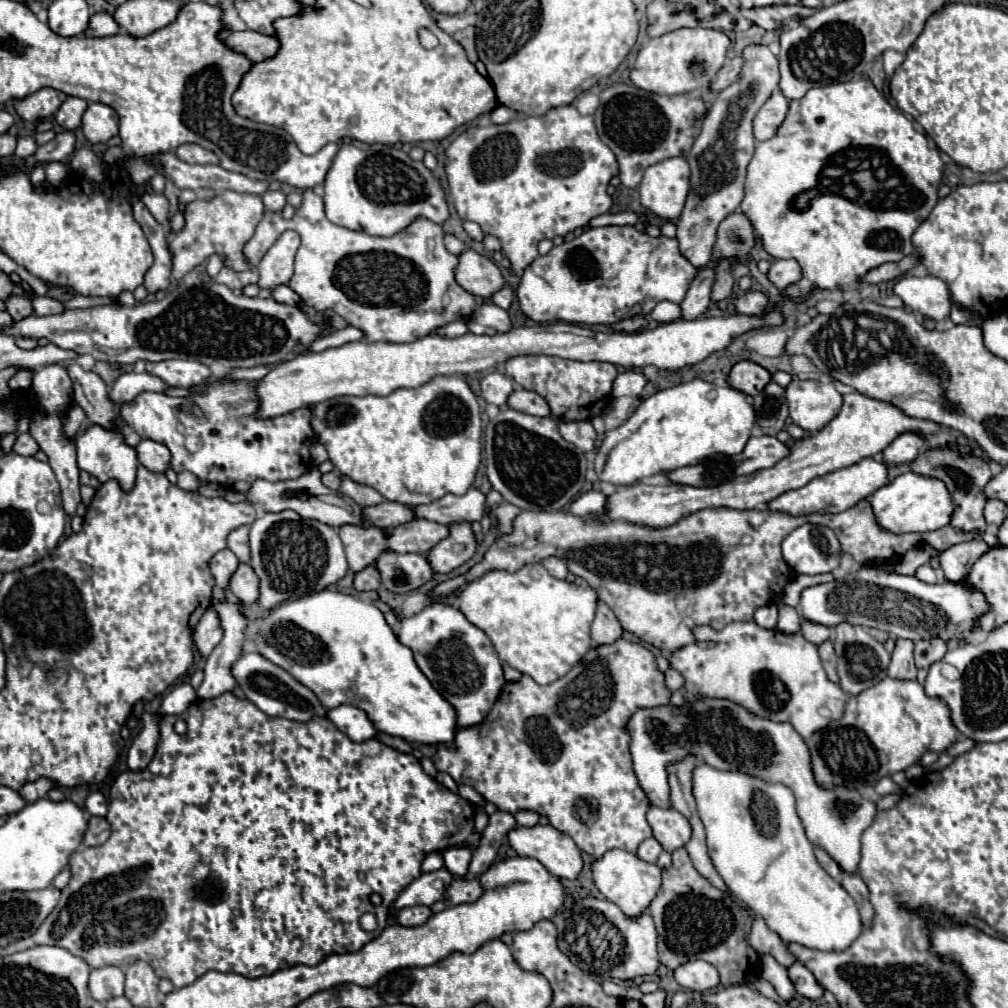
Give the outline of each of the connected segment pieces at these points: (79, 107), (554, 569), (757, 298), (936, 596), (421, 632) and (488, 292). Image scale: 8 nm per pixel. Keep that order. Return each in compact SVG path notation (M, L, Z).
M68 96L60 110L56 112L56 122L64 128L64 130L76 130L80 128L82 124L82 114L84 110L88 108L88 102L82 100L82 98L74 98L74 96Z
M546 558L546 560L542 560L542 564L546 566L546 570L554 576L554 578L558 578L558 580L566 580L566 576L568 576L568 566L566 566L566 562L562 562L560 558Z
M752 290L740 294L740 296L734 300L736 312L738 312L738 314L748 314L748 316L760 314L760 312L766 308L766 304L768 304L768 298L766 298L762 292L752 292Z
M868 566L850 572L844 580L804 588L800 596L802 618L822 622L824 626L854 622L864 628L880 628L894 638L906 640L942 638L944 642L958 640L964 644L970 640L978 620L988 614L988 610L986 596L966 584L926 584L914 576L900 576Z
M432 602L422 612L400 620L398 640L414 652L422 674L452 704L458 726L476 726L486 718L506 680L490 638L470 624L460 610Z
M466 250L460 254L460 264L456 270L456 282L470 294L490 300L494 292L506 286L500 268L486 256Z

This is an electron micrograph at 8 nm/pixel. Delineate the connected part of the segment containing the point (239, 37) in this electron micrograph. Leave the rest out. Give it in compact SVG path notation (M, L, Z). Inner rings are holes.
M222 28L218 32L218 38L222 44L226 44L230 50L248 56L252 62L266 60L276 54L278 40L274 36L266 36L254 30L232 30Z

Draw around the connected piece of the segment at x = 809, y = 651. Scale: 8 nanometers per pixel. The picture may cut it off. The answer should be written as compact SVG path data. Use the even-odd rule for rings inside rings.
M750 620L732 622L722 630L696 626L692 634L696 642L668 656L670 668L684 676L684 698L688 702L700 698L730 700L754 716L792 724L804 740L842 716L848 694L826 678L818 648L800 632L788 636L780 630L760 628ZM698 642L714 642L714 646L704 648Z

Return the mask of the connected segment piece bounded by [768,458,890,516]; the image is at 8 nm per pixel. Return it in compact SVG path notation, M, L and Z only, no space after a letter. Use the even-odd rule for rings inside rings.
M864 458L862 462L856 462L852 466L834 470L830 474L818 476L814 480L810 480L806 486L798 488L798 490L790 490L782 496L778 496L774 502L768 504L770 510L778 510L778 512L786 512L786 514L824 514L824 512L844 512L848 508L852 508L854 504L858 504L860 500L870 498L870 494L874 494L874 490L886 486L890 482L888 478L888 468L882 462L876 462L874 458Z

